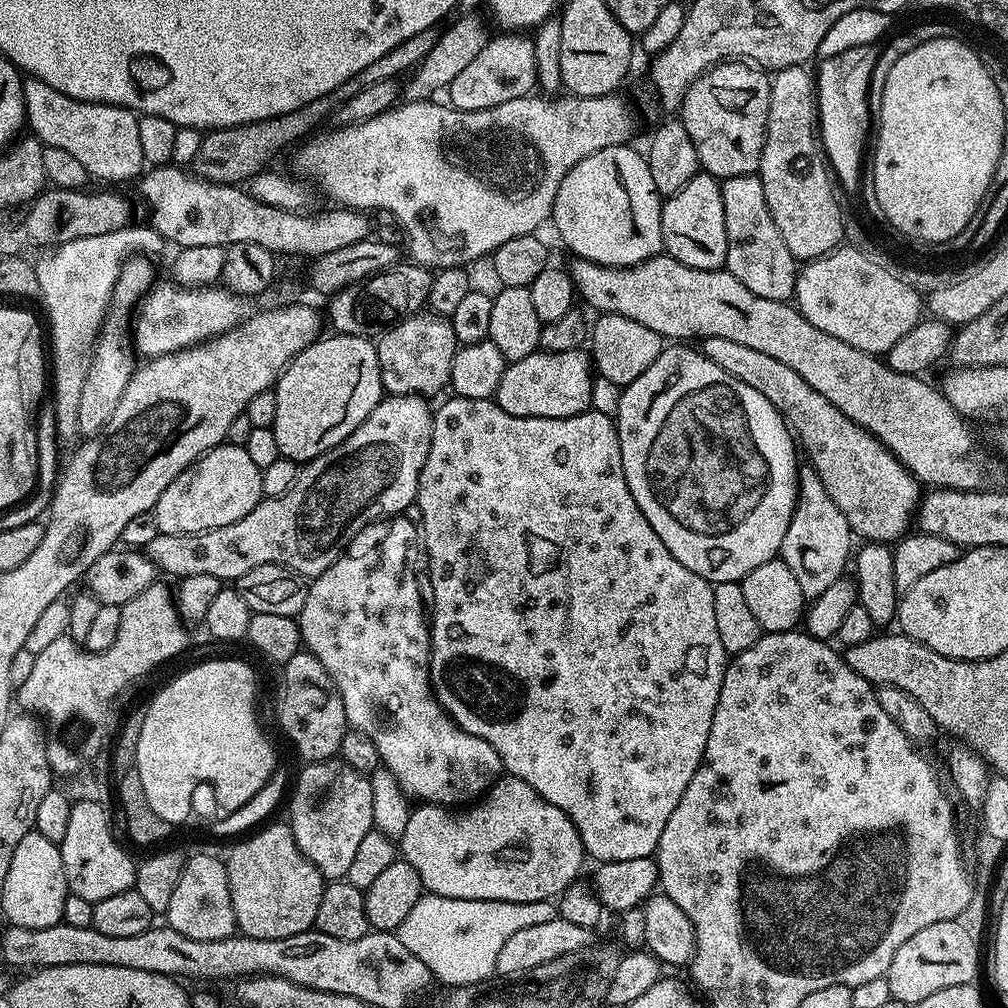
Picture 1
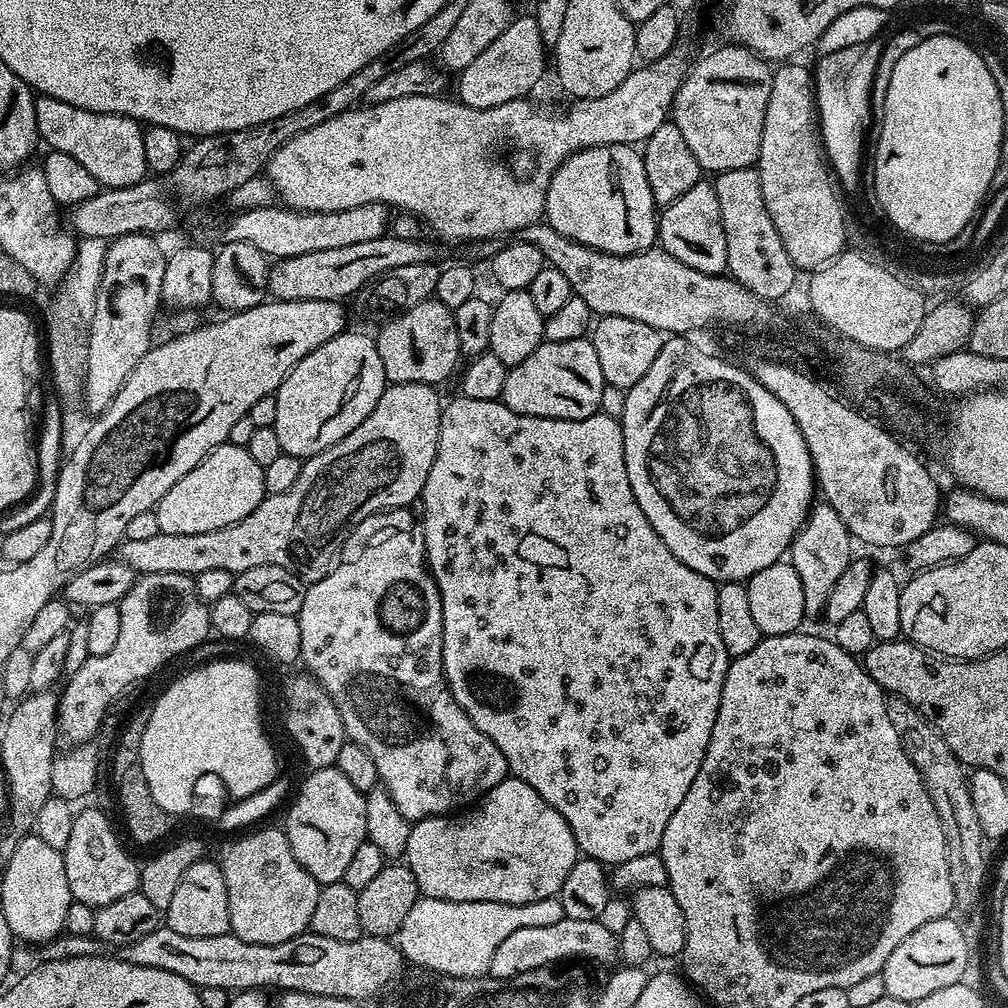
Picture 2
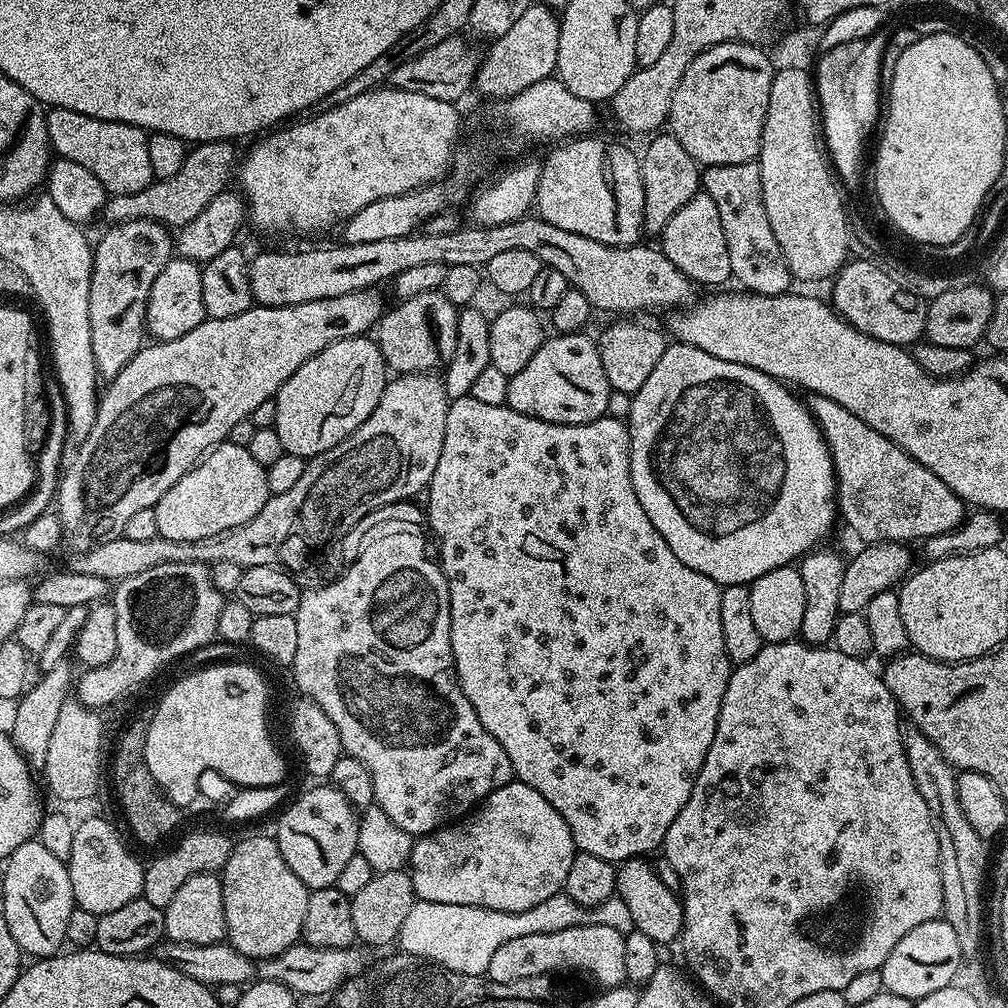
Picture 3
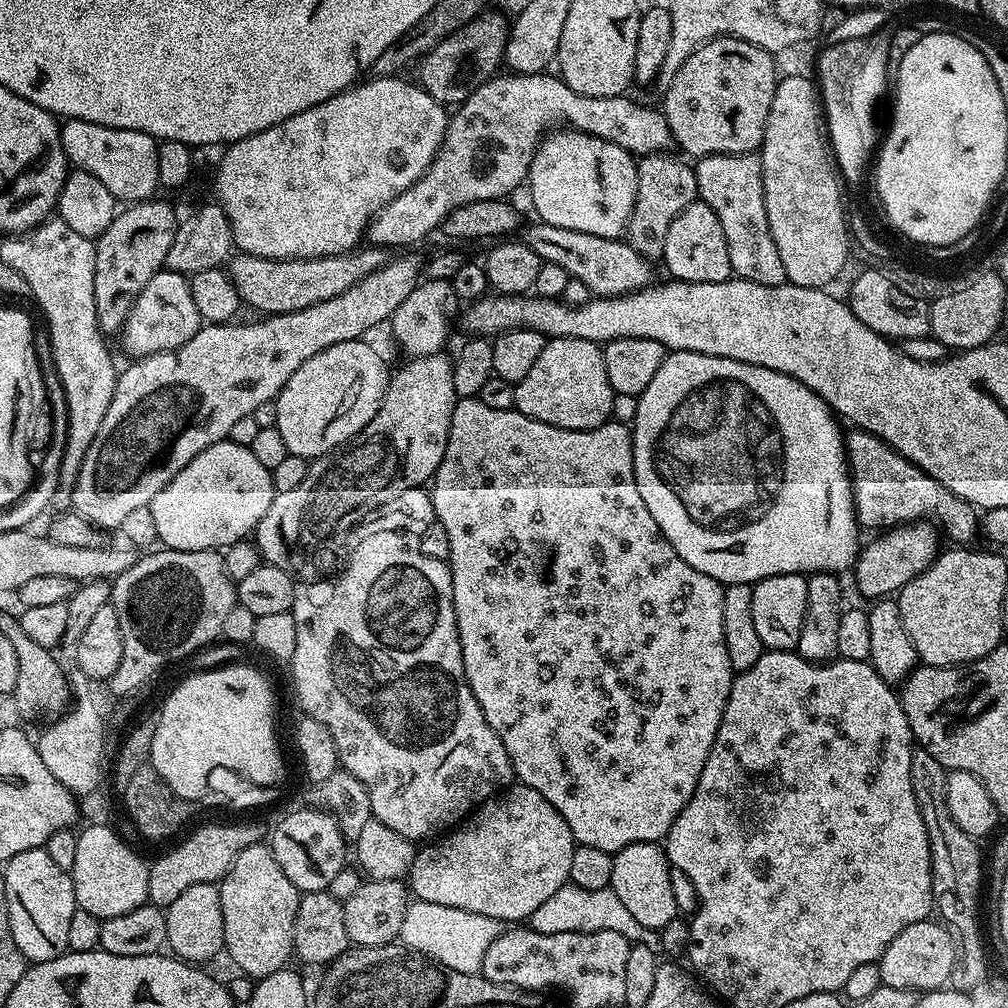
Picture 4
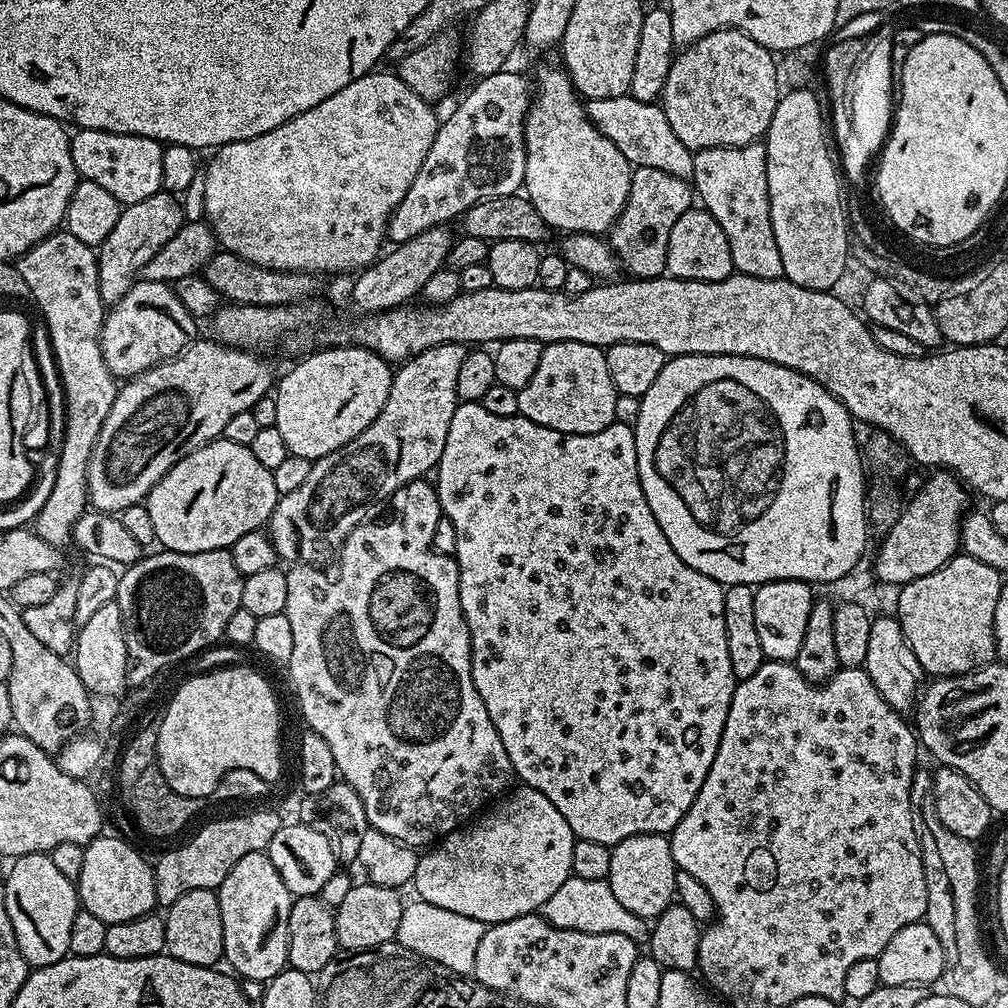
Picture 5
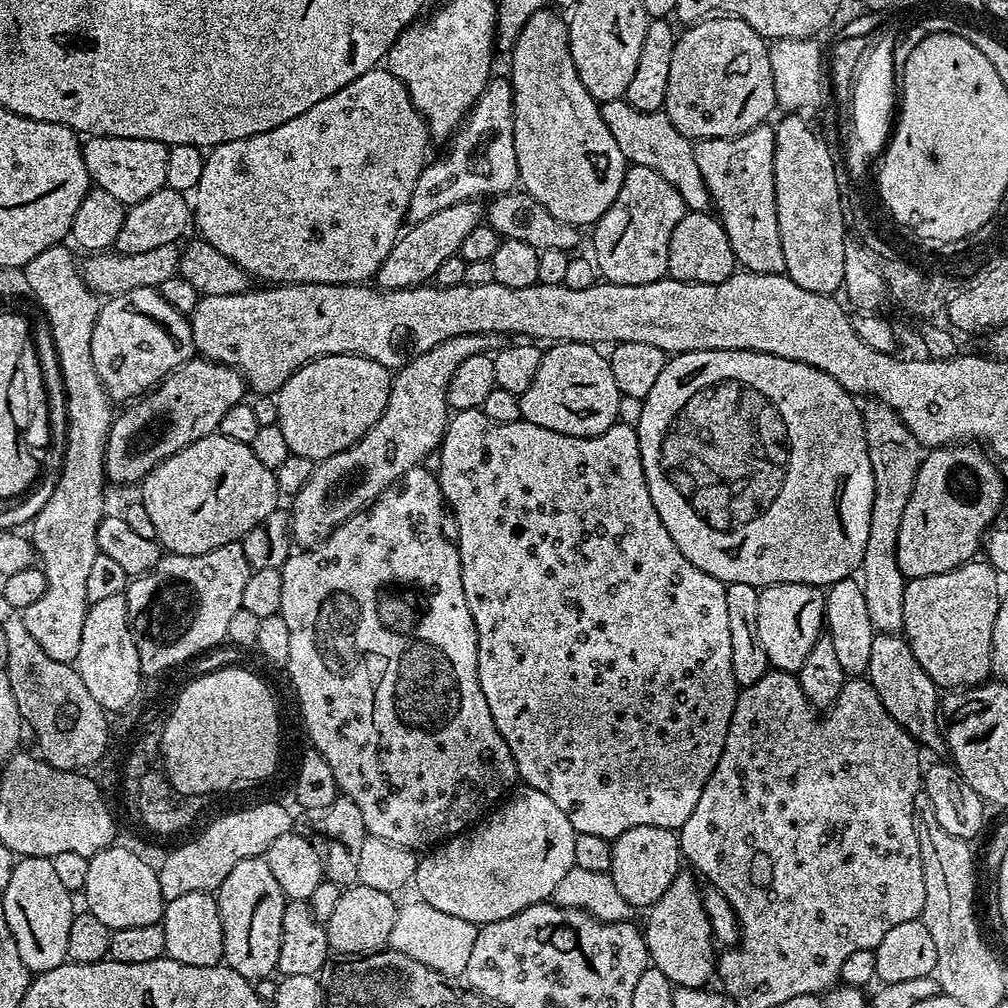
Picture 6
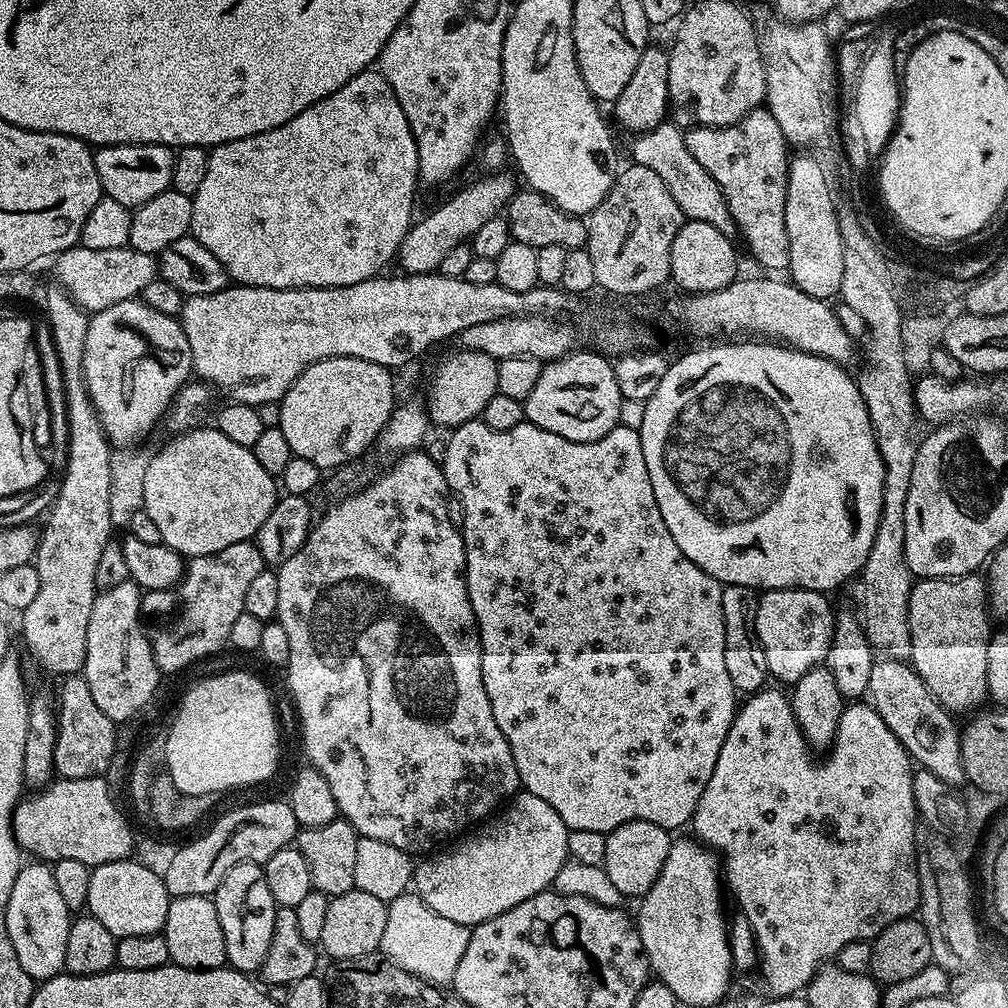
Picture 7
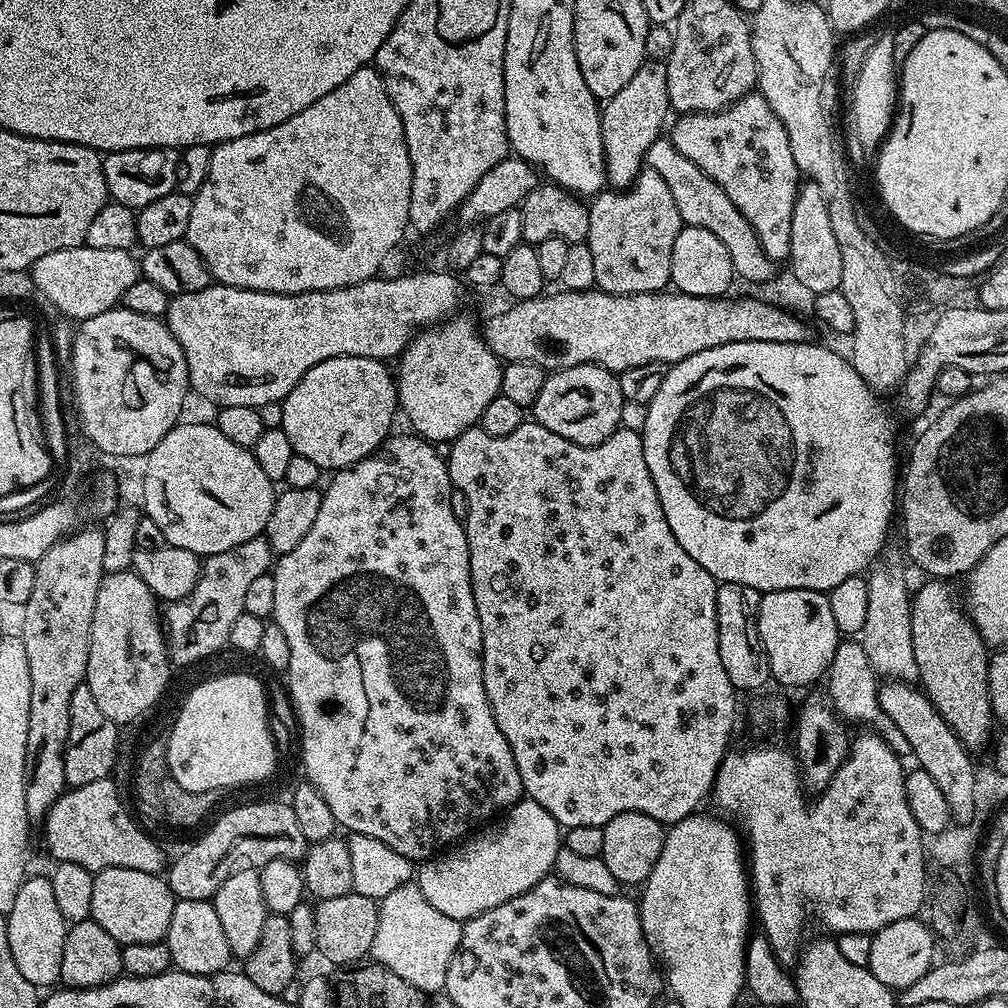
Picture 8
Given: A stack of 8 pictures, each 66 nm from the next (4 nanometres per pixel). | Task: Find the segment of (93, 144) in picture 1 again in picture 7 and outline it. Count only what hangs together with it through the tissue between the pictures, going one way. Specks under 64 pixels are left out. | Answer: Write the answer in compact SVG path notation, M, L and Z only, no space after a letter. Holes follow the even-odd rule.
M106 144L95 149L94 170L98 172L103 195L135 210L150 202L150 198L171 189L174 152L164 144Z

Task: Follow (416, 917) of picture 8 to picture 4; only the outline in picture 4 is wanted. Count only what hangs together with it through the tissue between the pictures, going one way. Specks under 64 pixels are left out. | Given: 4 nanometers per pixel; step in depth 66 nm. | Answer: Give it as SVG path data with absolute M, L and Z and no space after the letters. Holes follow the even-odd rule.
M416 900L408 905L399 939L406 947L421 952L443 968L458 970L462 974L477 974L484 967L490 942L494 942L501 931L501 921L486 918L486 914L474 914L470 910L458 910L454 906Z

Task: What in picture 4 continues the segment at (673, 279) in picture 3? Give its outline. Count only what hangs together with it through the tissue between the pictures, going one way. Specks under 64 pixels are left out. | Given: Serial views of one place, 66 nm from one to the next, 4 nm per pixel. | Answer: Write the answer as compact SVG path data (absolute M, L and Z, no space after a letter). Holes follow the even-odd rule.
M535 223L523 229L523 243L528 244L534 254L538 254L541 262L562 266L568 277L583 282L592 291L593 297L625 296L653 283L653 265L645 256L638 254L638 250L630 247L627 239L598 238L598 234L582 234L582 230L566 230L562 226ZM357 246L351 252L309 260L271 260L240 252L227 261L226 271L247 307L249 304L256 314L277 316L306 310L306 306L318 306L318 302L338 298L338 294L350 290L350 286L366 278L366 274L374 274L374 270L381 268L385 262L385 249L375 246Z

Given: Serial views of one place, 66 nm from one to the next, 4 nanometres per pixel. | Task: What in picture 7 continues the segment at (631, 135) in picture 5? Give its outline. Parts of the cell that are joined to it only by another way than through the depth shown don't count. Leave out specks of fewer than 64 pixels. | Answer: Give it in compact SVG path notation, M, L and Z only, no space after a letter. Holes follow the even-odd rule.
M665 122L654 126L650 130L633 135L631 163L638 166L647 166L654 170L662 182L666 182L666 190L670 190L674 202L678 202L678 210L682 210L685 220L706 222L722 230L722 234L735 237L737 235L736 223L732 221L730 206L714 178L702 170L701 164L686 150L684 132L675 123Z

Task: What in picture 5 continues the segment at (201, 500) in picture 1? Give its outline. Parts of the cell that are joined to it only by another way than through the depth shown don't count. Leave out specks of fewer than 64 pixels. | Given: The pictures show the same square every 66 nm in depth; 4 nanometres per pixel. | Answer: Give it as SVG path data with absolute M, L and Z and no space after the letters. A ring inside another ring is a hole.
M212 440L176 463L150 490L146 501L156 544L169 552L231 549L242 534L263 529L276 508L272 469L254 458L247 444Z

